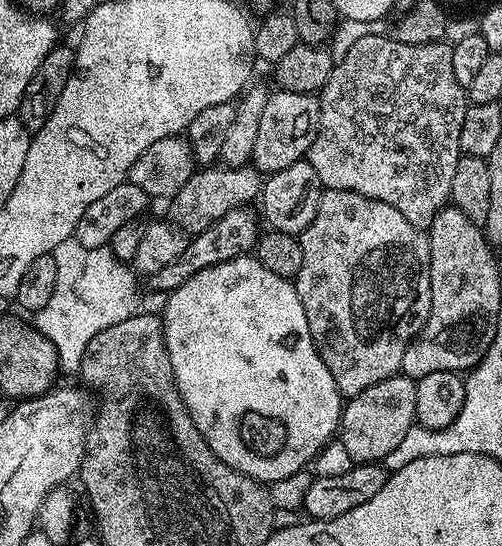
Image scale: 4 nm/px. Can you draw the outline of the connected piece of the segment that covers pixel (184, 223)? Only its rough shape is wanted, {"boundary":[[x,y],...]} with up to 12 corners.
{"boundary":[[250,164],[195,169],[169,199],[187,236],[259,197]]}

